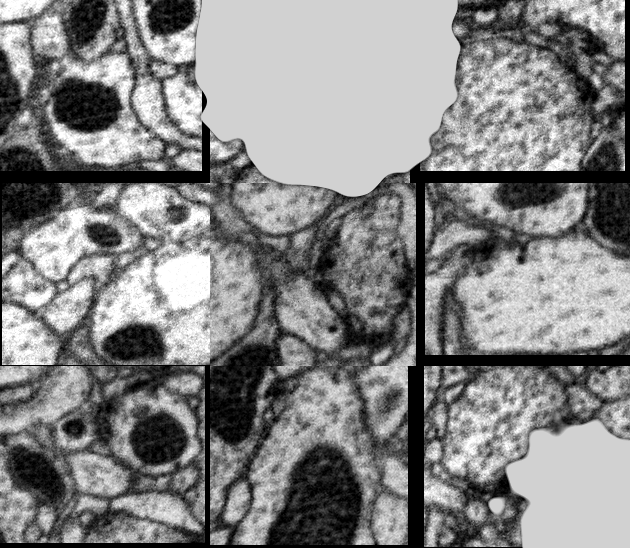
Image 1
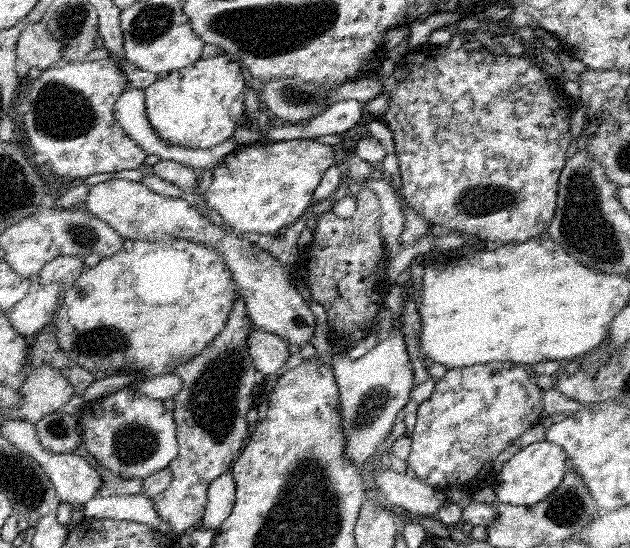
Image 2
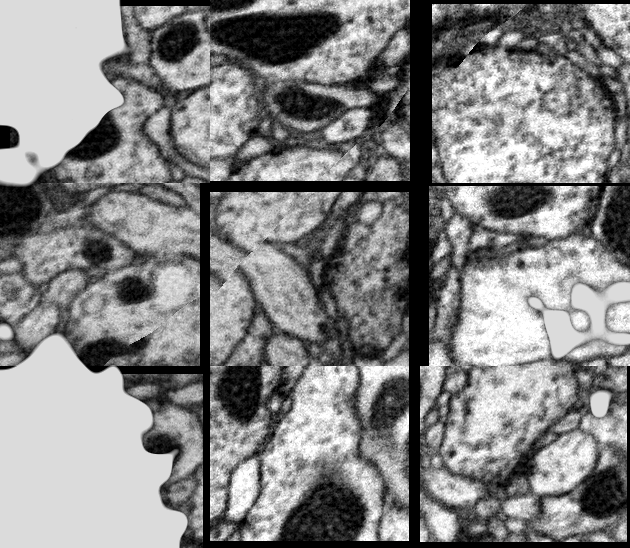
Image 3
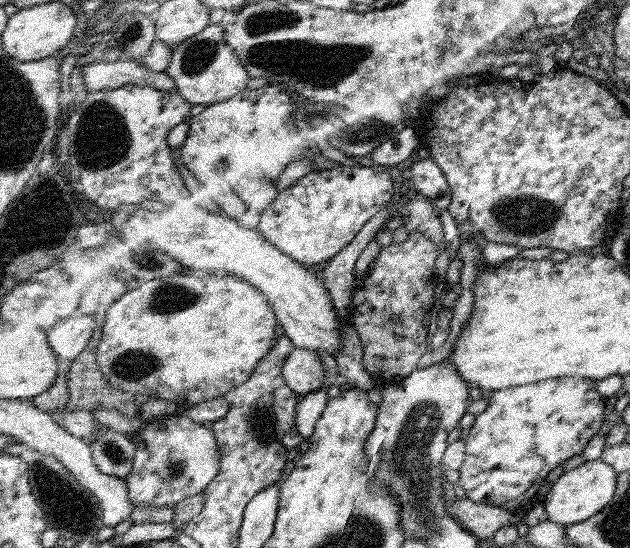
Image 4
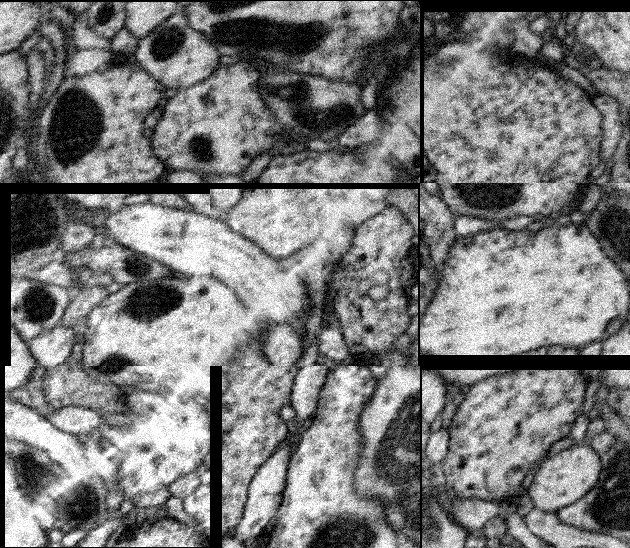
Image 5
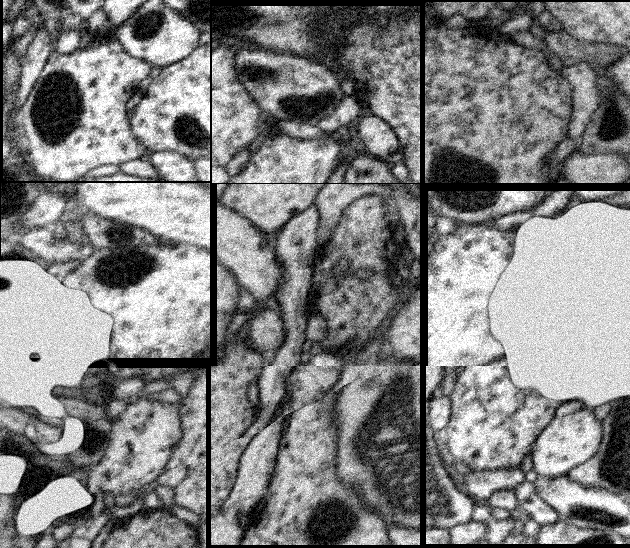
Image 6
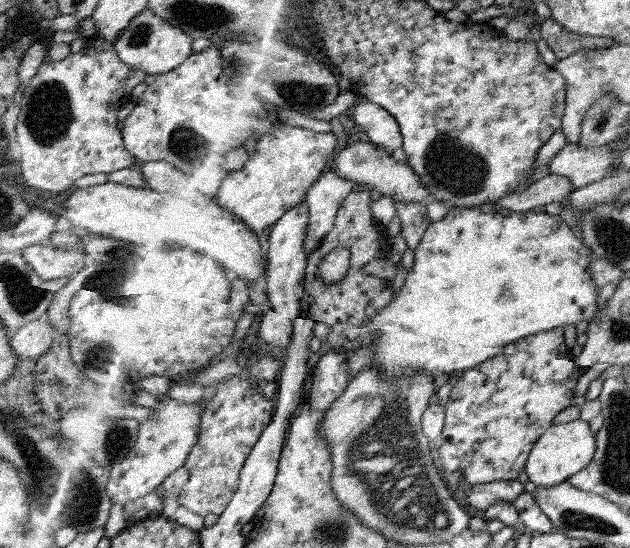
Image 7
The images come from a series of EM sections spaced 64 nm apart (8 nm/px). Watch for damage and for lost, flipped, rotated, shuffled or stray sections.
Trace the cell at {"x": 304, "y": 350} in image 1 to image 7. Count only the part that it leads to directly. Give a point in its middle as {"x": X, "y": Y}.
{"x": 276, "y": 329}

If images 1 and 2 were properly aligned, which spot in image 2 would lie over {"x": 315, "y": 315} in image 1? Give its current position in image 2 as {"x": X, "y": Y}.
{"x": 292, "y": 312}

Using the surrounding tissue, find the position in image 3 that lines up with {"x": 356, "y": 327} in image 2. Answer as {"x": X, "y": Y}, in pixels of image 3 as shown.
{"x": 380, "y": 333}

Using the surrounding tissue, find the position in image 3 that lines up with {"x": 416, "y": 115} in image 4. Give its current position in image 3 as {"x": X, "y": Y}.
{"x": 367, "y": 92}

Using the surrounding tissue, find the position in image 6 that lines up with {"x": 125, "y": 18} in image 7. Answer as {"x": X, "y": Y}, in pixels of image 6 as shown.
{"x": 133, "y": 9}

